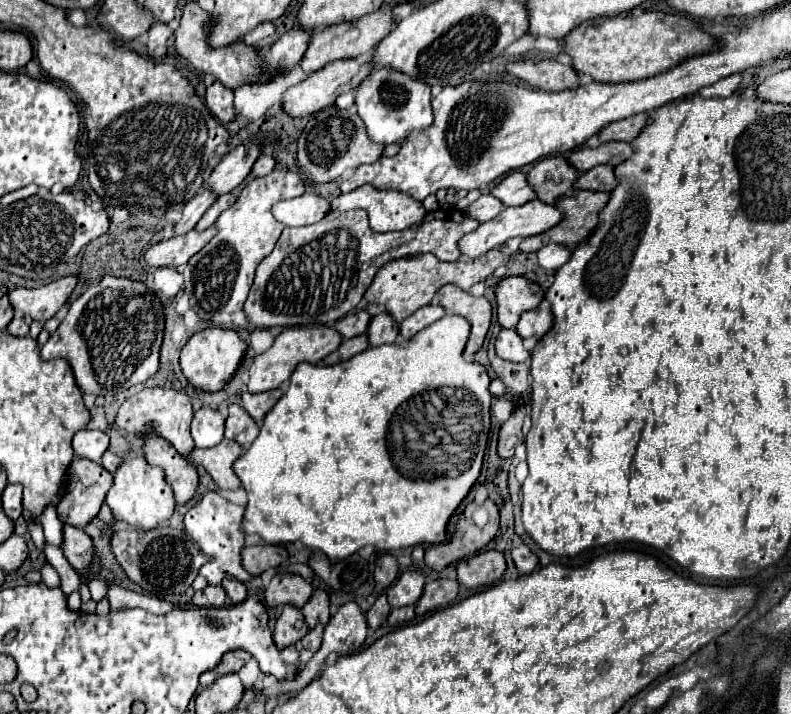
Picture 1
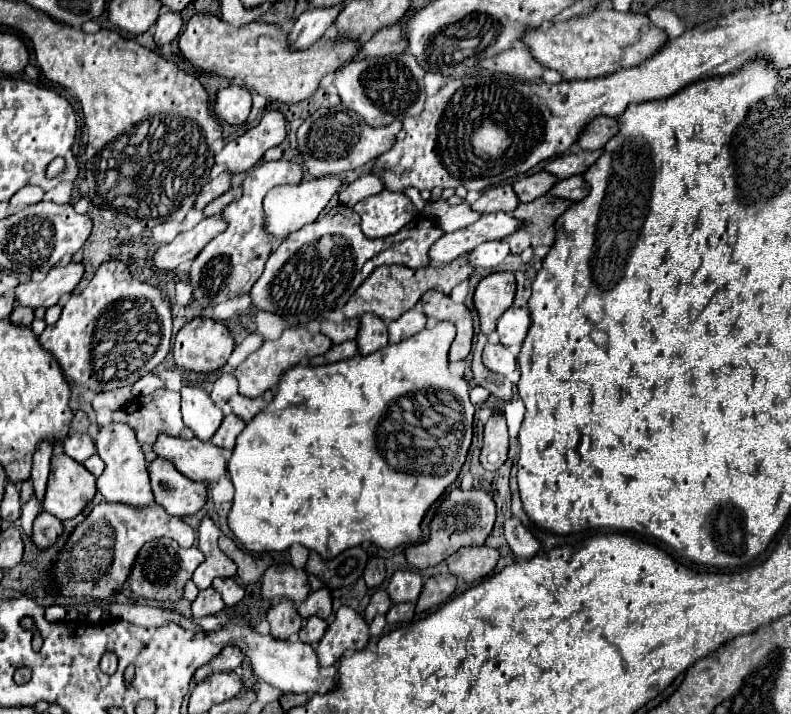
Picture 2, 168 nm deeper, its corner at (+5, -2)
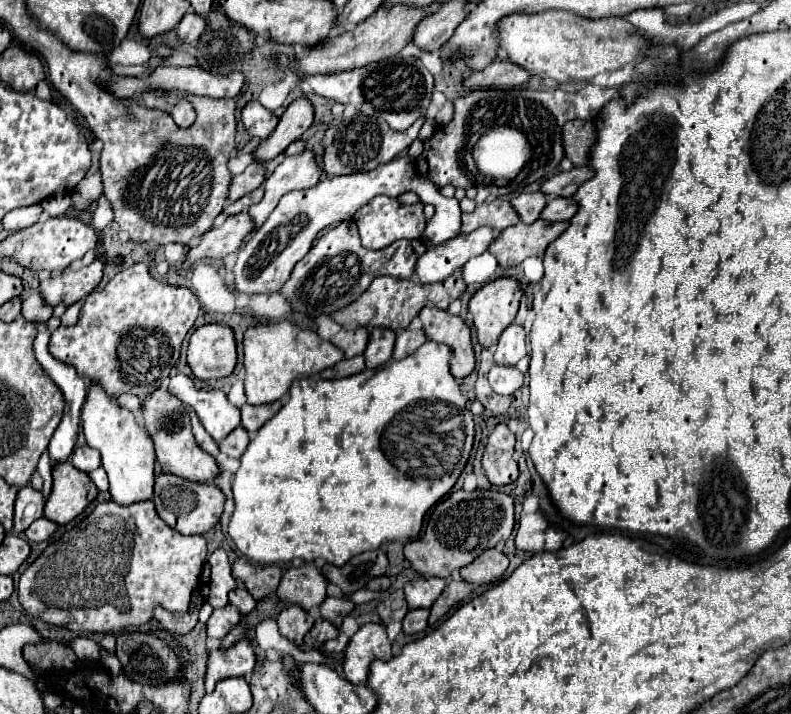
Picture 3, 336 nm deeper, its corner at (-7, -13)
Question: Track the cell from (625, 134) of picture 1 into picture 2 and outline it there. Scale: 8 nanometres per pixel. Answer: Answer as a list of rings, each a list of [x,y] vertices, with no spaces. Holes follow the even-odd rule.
[[[597,116],[593,118],[583,130],[581,136],[577,138],[577,144],[583,150],[599,150],[607,144],[607,140],[611,136],[617,134],[617,120],[609,118],[609,116]]]

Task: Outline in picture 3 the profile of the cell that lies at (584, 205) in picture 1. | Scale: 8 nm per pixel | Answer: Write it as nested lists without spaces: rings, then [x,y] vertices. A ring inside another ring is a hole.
[[[537,219],[531,225],[517,223],[501,231],[501,235],[491,243],[489,253],[493,253],[503,267],[521,265],[527,257],[543,257],[547,245],[555,241],[567,227],[569,221],[549,223]]]

